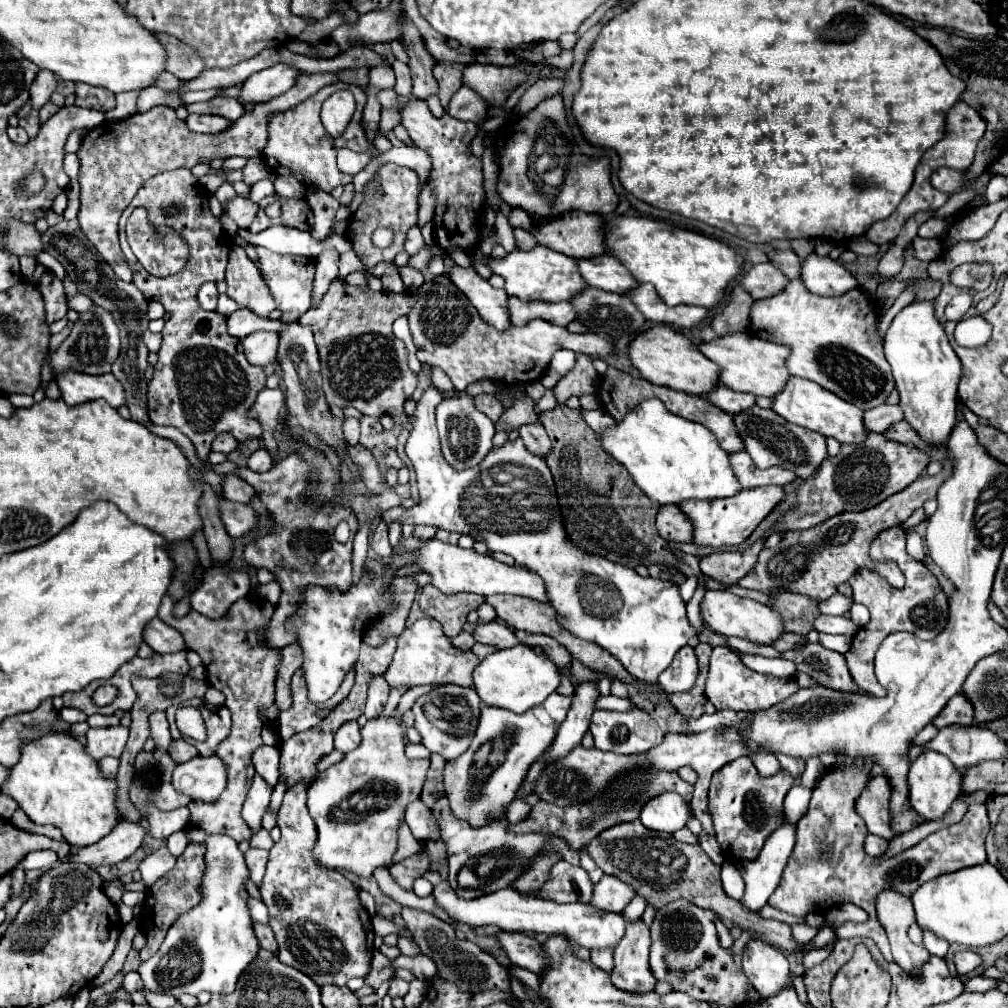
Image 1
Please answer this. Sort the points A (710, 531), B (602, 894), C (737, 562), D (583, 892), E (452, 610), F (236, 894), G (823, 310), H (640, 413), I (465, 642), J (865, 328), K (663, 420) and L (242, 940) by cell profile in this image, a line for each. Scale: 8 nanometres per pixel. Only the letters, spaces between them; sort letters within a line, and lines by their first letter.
A
B
C
D
E
F L
G J
H K
I

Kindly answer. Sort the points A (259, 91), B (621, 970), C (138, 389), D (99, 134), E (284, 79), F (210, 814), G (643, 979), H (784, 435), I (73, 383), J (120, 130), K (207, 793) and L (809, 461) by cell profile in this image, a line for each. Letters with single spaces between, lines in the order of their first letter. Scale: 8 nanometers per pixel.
A E
B G
C
D J
F
H L
I
K

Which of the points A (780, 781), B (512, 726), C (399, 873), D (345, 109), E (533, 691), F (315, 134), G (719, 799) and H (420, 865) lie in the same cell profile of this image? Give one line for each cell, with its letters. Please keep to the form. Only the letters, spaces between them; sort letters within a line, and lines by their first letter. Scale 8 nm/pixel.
A G
B
C H
D
E
F

